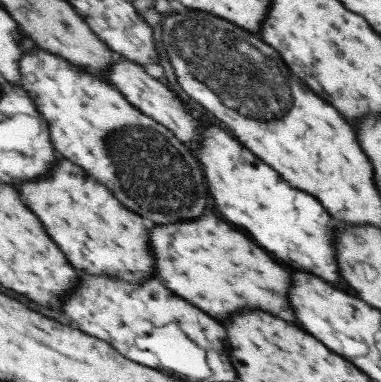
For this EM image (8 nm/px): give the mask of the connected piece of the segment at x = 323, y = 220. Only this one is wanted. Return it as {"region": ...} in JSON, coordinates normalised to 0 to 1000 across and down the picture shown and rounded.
{"region":[[[533,319],[528,332],[538,361],[520,398],[577,555],[761,696],[782,707],[819,707],[819,717],[840,717],[840,728],[861,728],[861,738],[887,738],[892,717],[877,644],[882,581],[850,539],[819,508],[766,492],[724,440],[698,429],[656,390],[646,393],[588,330],[572,335]]]}

